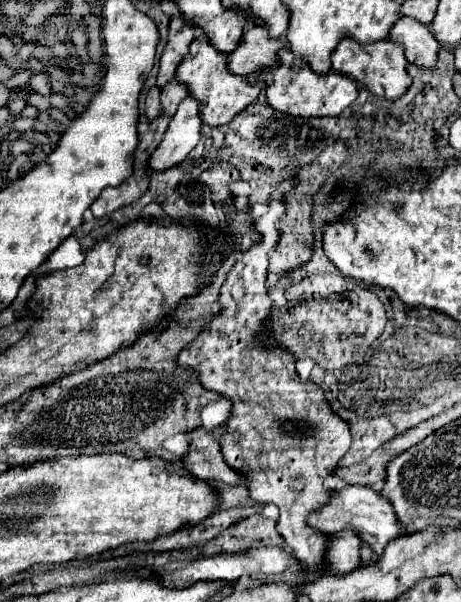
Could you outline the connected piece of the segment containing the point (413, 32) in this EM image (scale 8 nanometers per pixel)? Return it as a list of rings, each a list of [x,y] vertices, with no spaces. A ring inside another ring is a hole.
[[[402,17],[394,23],[388,35],[390,41],[400,43],[404,47],[404,55],[408,63],[416,63],[420,67],[432,67],[438,59],[440,43],[430,33],[428,25],[414,23],[414,19]]]

